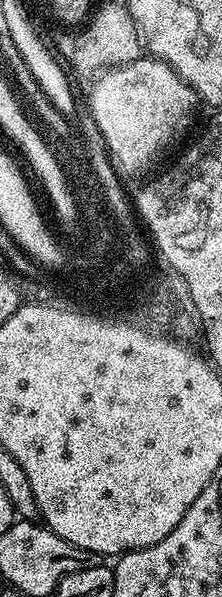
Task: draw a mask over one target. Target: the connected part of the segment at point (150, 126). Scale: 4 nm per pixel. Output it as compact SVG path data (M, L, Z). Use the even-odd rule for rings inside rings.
M143 56L123 66L101 71L90 86L90 114L99 126L114 168L129 180L145 172L185 132L200 99L167 62Z

